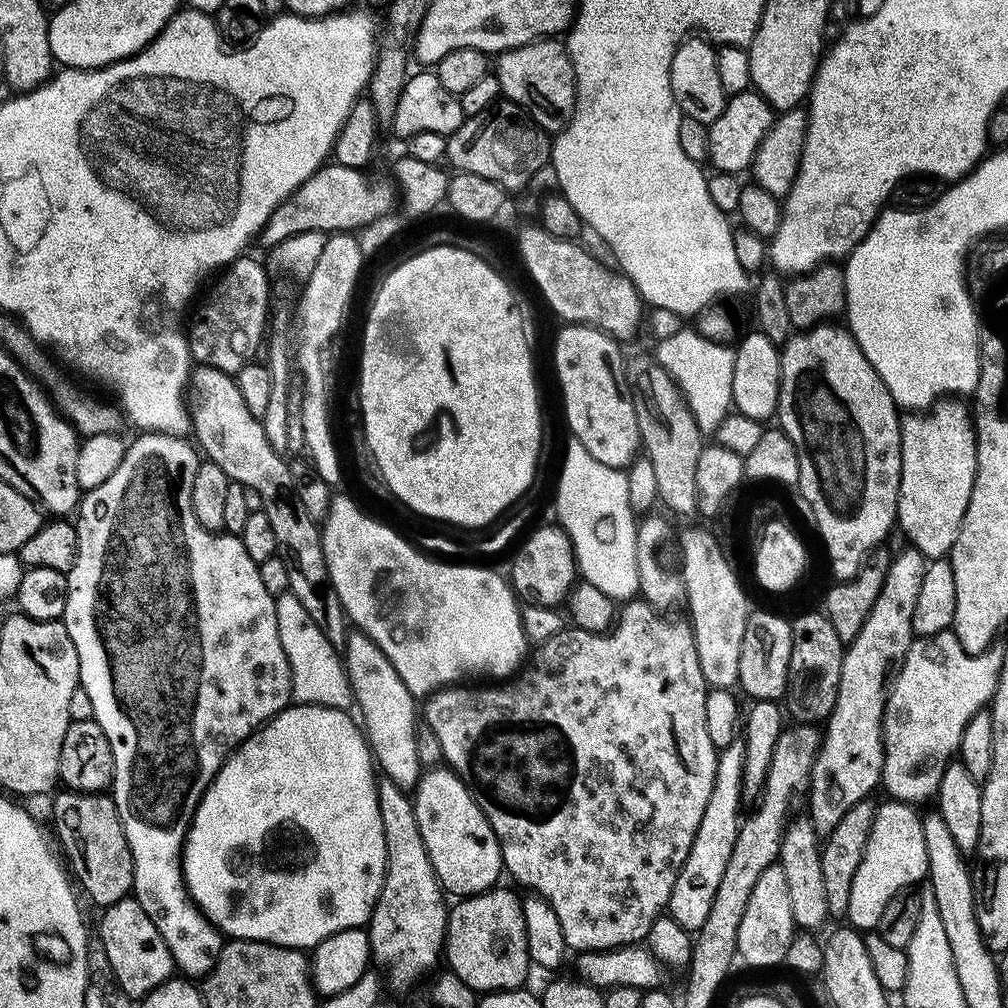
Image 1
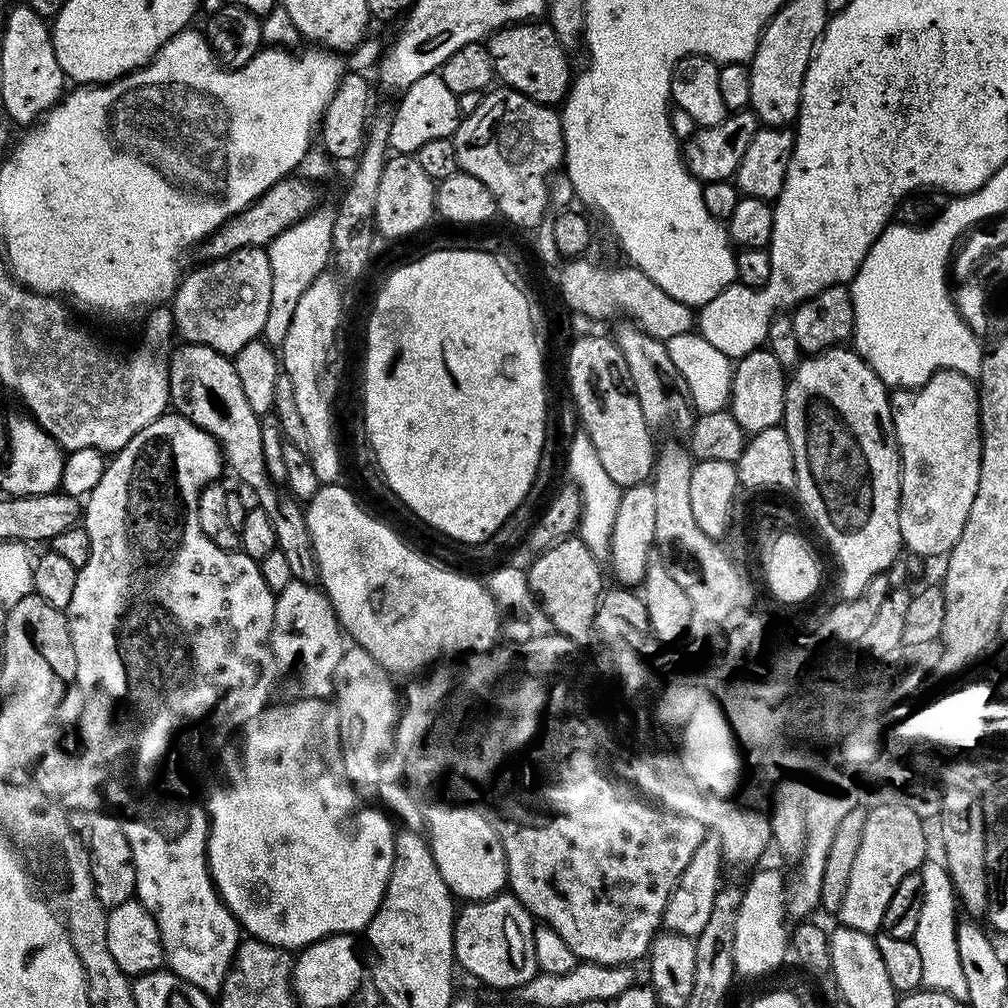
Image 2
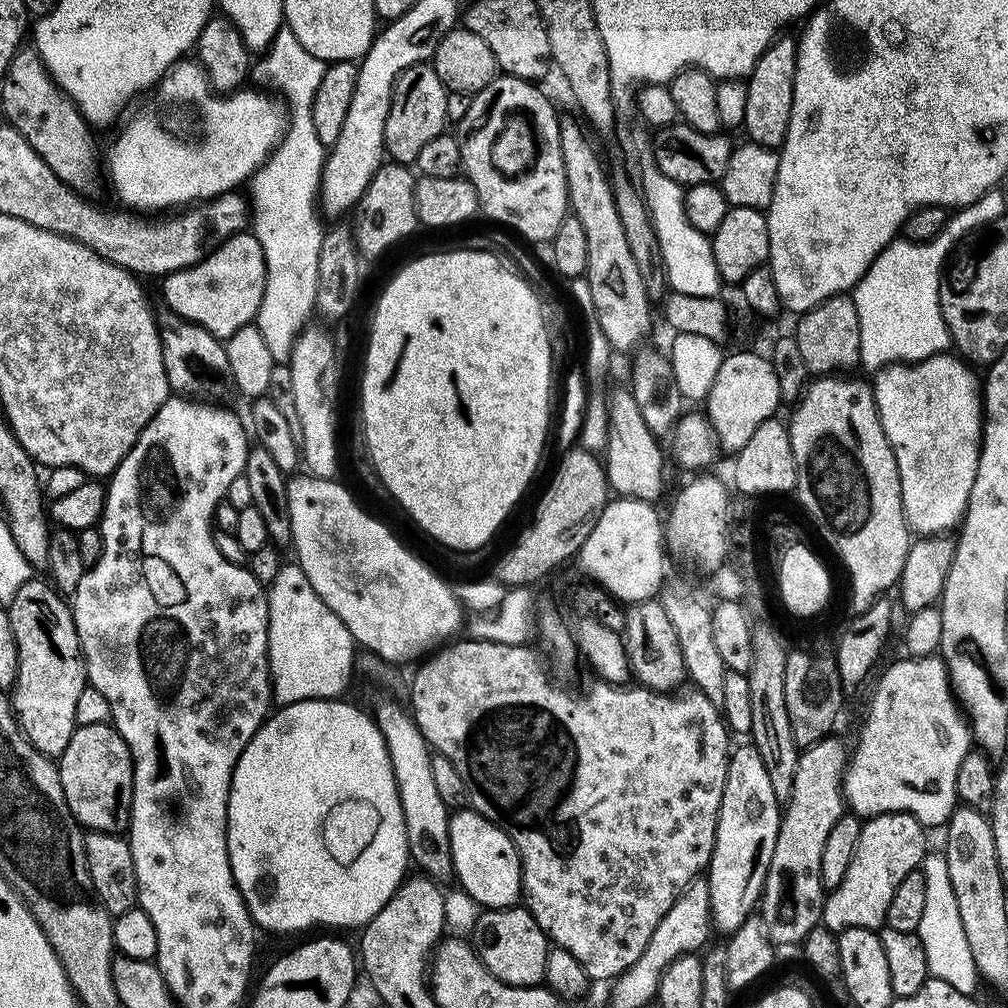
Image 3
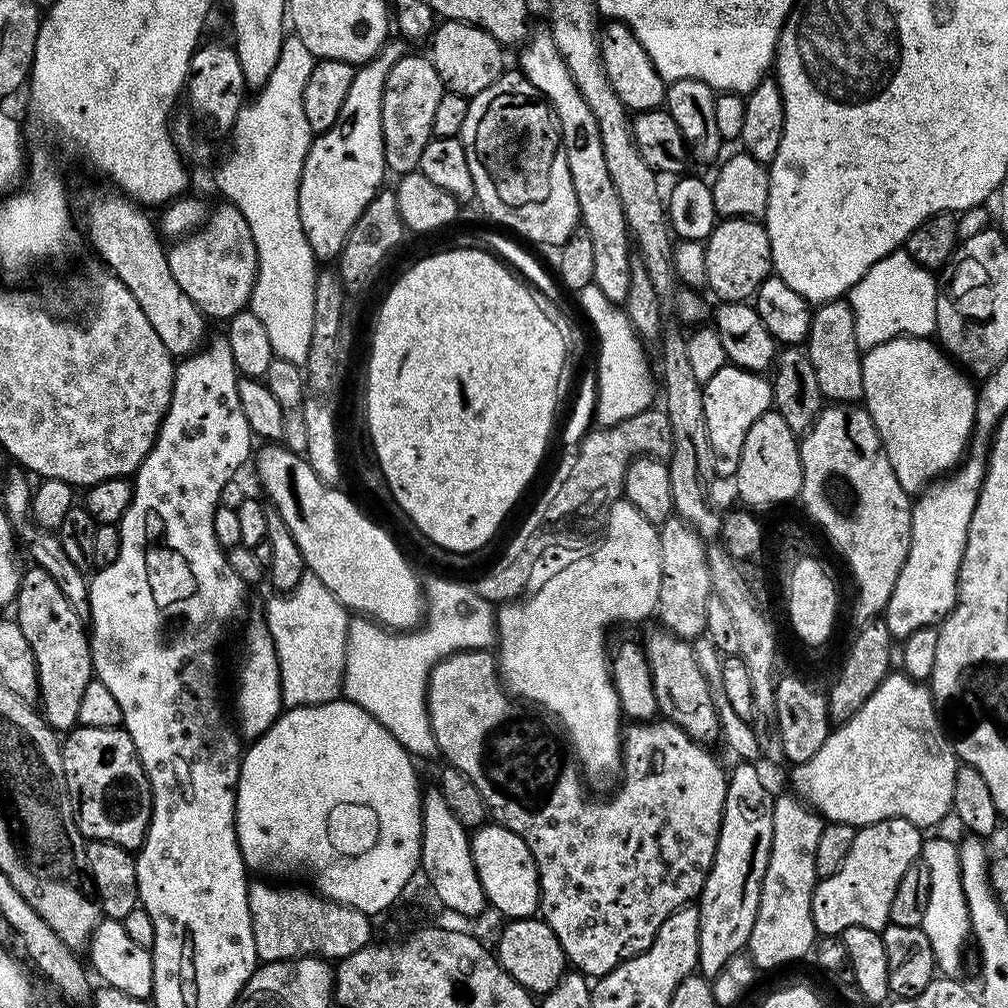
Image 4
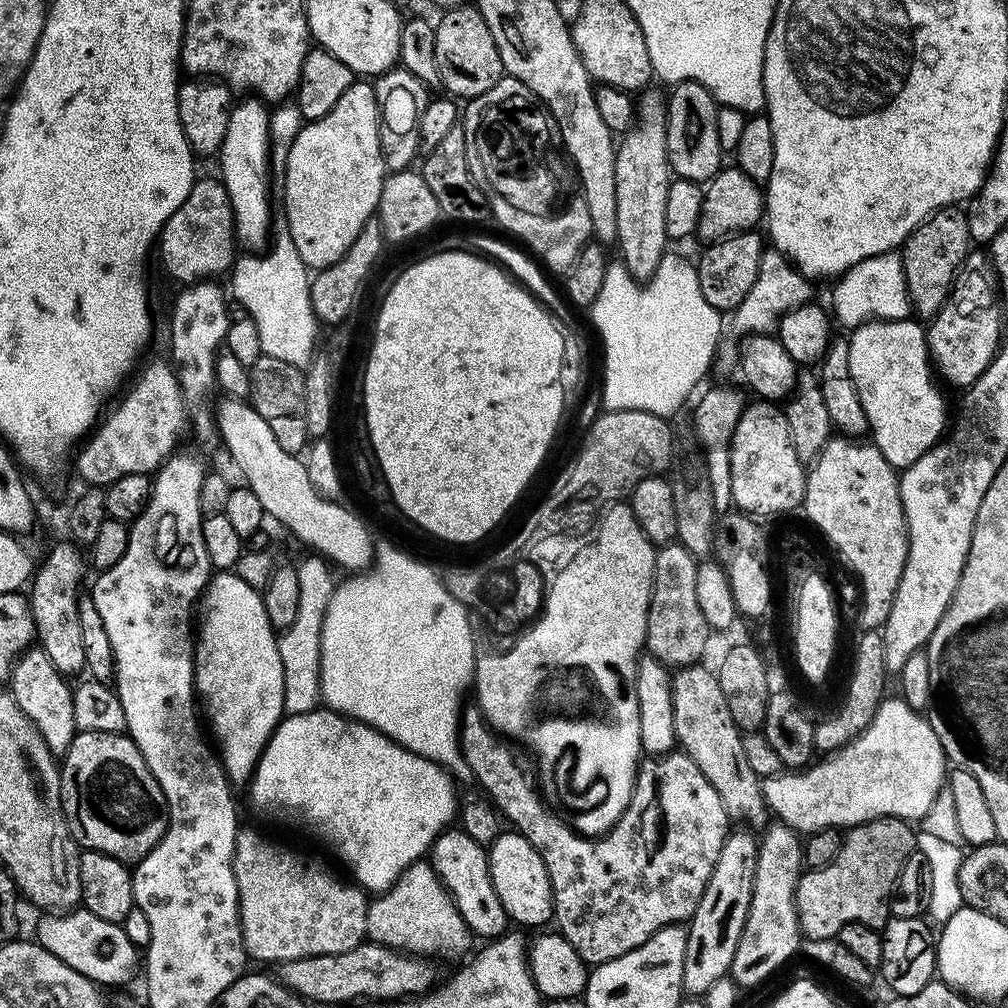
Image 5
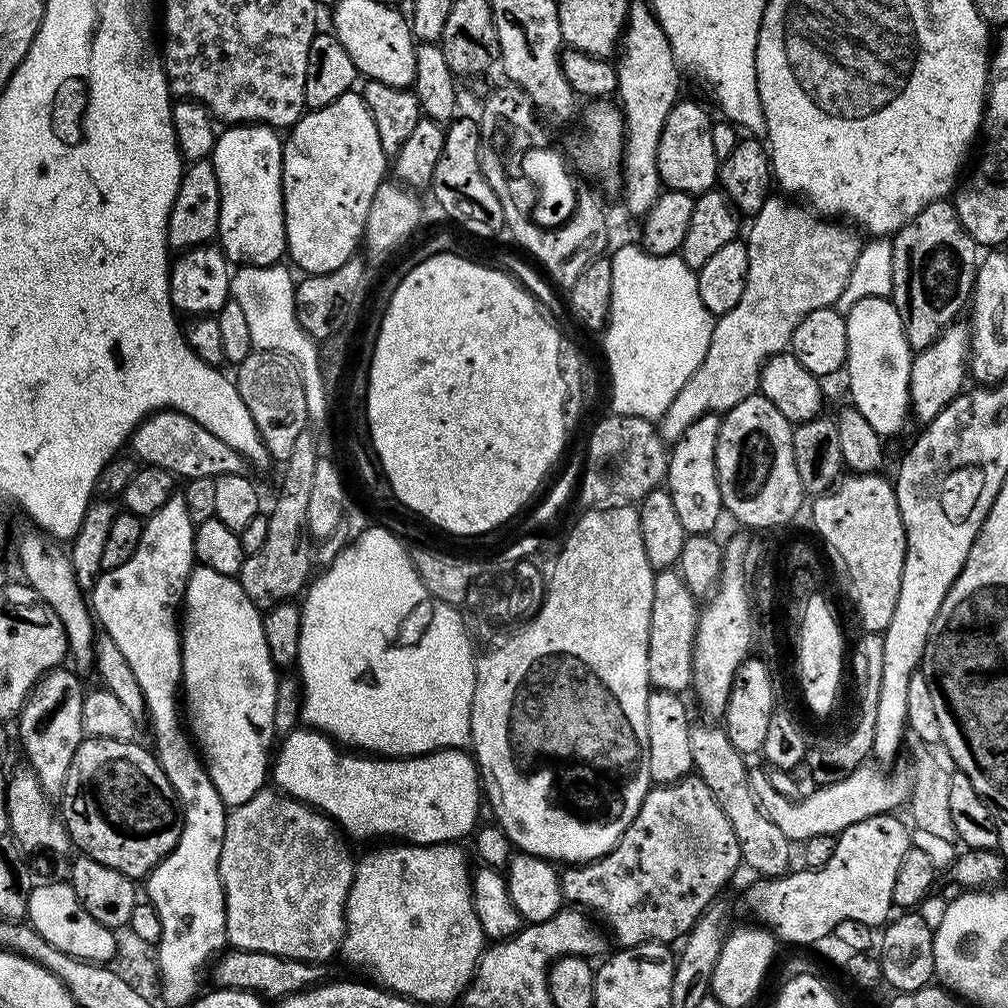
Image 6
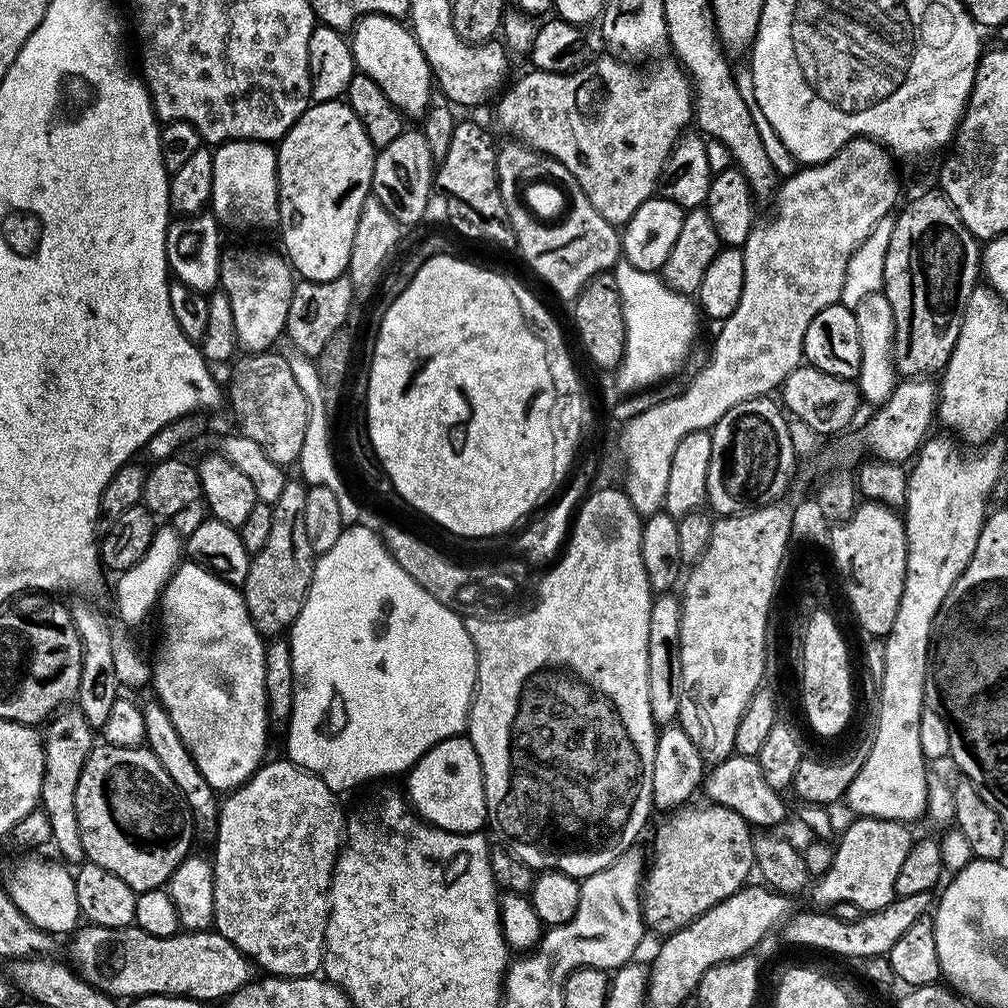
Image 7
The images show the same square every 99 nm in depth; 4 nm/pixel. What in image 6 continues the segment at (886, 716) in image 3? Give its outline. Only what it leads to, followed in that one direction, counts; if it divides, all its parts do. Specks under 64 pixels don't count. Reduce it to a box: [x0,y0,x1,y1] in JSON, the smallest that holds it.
[749,764,911,842]

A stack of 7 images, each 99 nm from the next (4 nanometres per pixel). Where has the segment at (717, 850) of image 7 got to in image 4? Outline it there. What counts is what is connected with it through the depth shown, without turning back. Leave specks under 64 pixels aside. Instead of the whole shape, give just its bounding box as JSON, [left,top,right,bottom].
[428,651,728,978]

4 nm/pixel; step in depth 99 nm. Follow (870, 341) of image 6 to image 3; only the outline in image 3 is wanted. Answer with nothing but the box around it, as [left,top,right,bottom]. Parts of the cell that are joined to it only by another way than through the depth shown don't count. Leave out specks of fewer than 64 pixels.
[871,354,982,538]

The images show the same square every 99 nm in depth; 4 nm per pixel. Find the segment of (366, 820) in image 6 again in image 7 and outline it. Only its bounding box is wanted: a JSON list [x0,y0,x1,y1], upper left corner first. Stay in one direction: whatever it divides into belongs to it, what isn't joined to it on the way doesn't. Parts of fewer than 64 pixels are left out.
[406,735,489,832]

